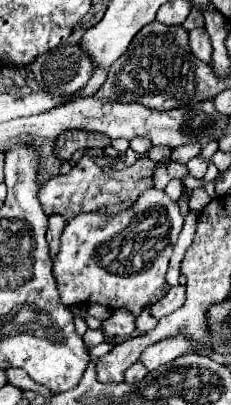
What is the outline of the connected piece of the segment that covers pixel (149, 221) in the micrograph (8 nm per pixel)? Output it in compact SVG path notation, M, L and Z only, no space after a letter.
M153 186L141 192L133 206L115 216L101 212L83 212L81 216L69 218L59 238L59 252L53 258L53 276L59 288L61 304L71 308L77 304L97 302L107 308L131 308L131 312L139 314L145 304L153 304L161 298L161 286L167 282L165 272L181 228L183 216L179 212L177 202L173 202L163 190L157 190Z

